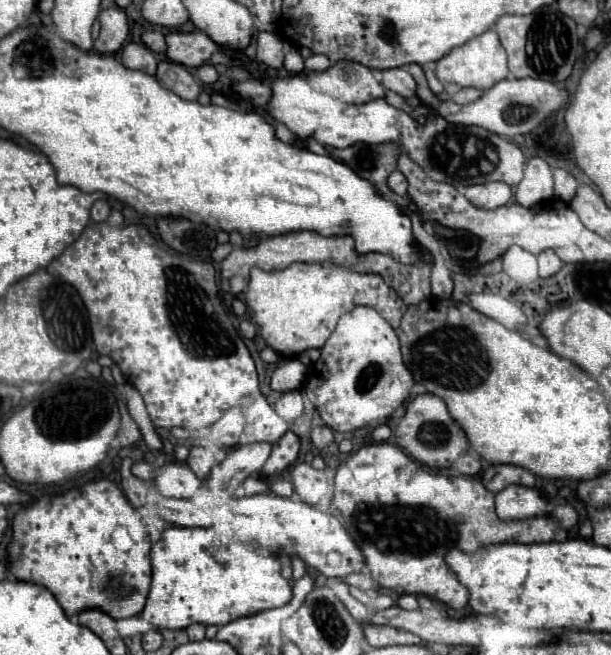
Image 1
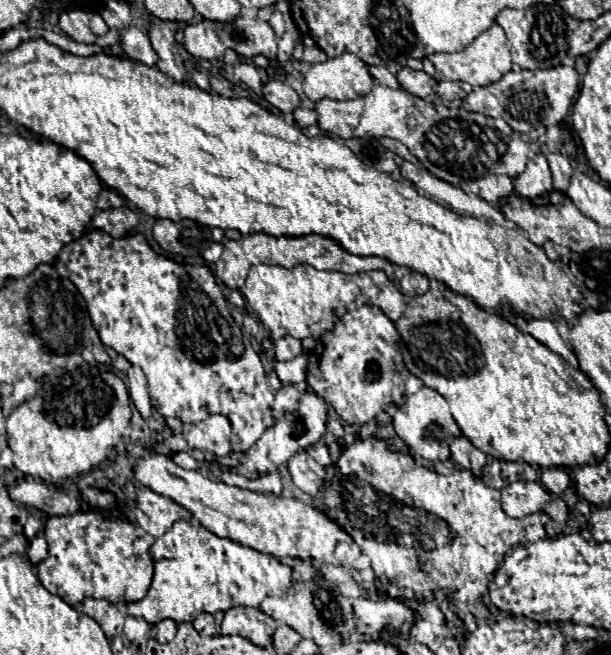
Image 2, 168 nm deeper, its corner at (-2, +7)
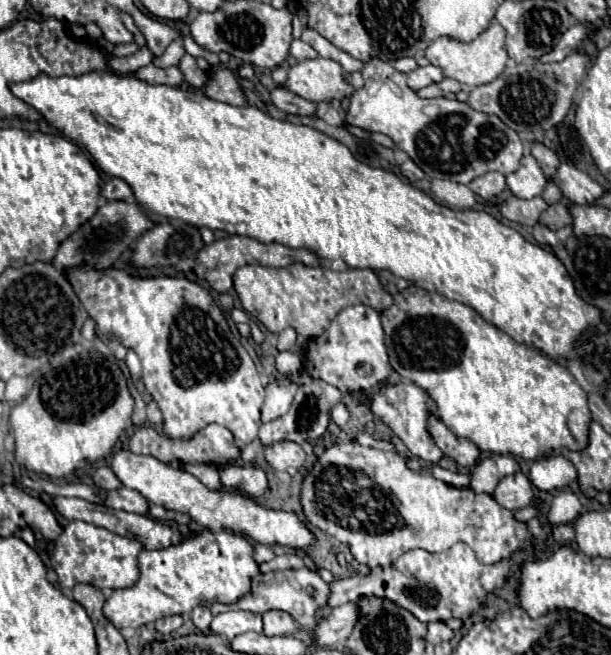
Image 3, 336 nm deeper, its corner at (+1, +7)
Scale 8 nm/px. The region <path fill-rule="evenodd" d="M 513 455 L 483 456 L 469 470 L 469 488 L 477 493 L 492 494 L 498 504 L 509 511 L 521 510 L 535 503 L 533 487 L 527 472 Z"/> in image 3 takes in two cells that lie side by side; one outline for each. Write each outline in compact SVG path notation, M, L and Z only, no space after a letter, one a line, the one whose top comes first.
M513 455L483 456L469 470L471 483L468 487L477 493L493 494L494 488L497 488L497 484L502 478L516 472L524 472L524 468L519 466L517 462L521 463L519 458Z
M516 472L505 476L494 488L493 499L509 511L521 510L535 503L533 487L527 472Z

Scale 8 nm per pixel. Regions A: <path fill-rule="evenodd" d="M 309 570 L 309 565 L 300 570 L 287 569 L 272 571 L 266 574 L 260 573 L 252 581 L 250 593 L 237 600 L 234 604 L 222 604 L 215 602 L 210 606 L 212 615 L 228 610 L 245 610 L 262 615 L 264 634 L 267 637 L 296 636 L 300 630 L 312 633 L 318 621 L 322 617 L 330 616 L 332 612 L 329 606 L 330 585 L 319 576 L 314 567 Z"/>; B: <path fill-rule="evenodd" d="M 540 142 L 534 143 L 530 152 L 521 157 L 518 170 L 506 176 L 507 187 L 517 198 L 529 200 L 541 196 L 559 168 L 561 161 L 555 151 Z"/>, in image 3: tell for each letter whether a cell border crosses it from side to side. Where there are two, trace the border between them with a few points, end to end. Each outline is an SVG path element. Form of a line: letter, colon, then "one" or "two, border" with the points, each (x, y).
A: two, border (261, 614), (269, 609), (285, 611), (295, 620), (300, 629)
B: two, border (531, 152), (539, 166), (547, 180)

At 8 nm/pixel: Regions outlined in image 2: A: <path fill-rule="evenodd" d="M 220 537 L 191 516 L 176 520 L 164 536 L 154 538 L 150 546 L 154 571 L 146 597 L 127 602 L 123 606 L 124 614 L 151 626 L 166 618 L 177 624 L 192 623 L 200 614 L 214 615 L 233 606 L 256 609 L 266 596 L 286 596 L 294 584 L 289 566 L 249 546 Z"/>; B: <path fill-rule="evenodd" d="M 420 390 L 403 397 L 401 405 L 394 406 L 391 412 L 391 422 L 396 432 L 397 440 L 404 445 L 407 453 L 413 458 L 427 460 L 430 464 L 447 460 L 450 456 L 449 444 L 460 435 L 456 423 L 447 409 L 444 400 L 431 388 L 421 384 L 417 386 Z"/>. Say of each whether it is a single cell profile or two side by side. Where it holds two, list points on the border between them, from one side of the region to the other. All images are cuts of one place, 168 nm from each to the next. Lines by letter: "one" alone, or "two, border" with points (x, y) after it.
A: one
B: one

